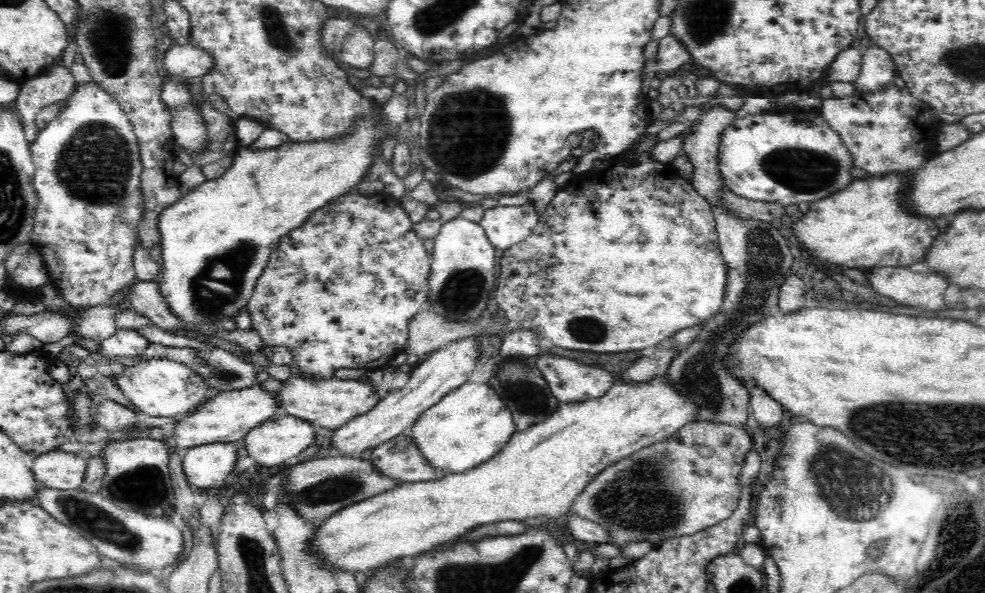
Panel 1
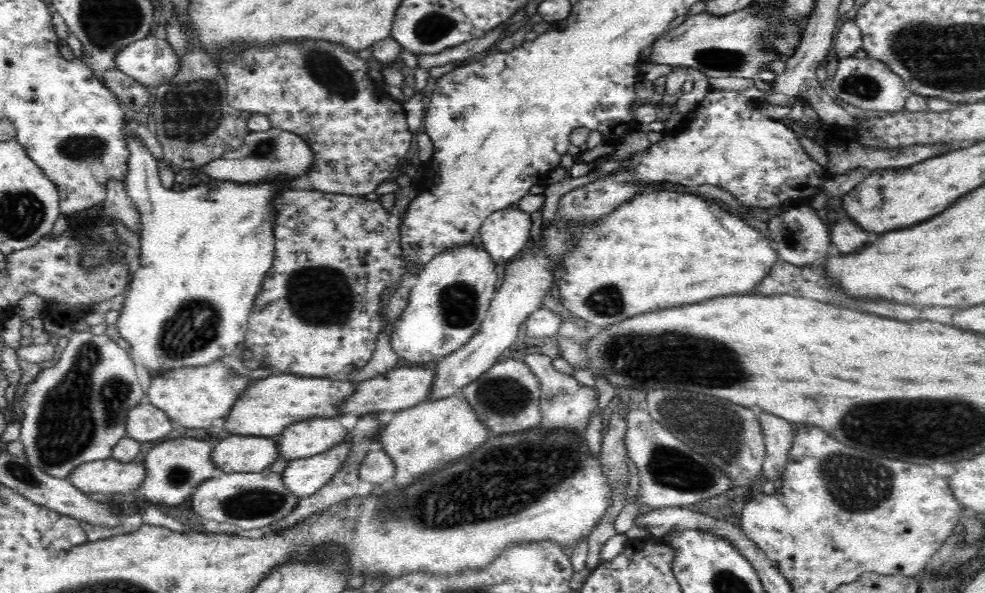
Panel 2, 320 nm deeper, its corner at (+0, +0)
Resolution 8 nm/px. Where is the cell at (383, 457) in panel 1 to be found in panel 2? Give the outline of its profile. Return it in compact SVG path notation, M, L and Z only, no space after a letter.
M381 447L366 454L359 468L359 478L374 486L387 485L395 475L396 465Z

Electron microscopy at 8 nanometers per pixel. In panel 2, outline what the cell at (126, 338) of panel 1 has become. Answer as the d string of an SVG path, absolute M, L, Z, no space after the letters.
M42 316L44 331L68 338L58 362L44 368L38 376L25 386L21 399L24 417L21 422L19 440L24 445L26 460L50 476L68 479L80 464L112 457L113 448L126 434L126 416L138 406L142 388L134 372L130 353L114 343L106 333L94 335L89 331L74 331L69 326L60 326L52 318Z

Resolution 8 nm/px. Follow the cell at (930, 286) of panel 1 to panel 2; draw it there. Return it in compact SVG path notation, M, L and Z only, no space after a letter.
M842 216L840 220L836 220L830 228L832 228L829 230L832 232L832 242L838 246L840 254L854 252L856 248L862 248L864 244L868 244L868 240L876 240L872 232L862 230L862 226L848 216Z

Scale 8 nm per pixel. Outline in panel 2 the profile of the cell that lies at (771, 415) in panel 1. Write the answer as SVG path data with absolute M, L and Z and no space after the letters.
M760 414L759 421L765 442L762 478L768 481L782 479L784 468L788 464L788 452L794 439L792 426L789 420L780 420L778 416L772 414Z

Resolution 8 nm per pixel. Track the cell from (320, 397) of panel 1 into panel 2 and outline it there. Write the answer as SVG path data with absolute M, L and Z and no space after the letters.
M417 367L392 368L385 374L377 375L371 379L365 379L356 384L354 394L340 404L340 413L338 417L344 414L355 414L362 416L368 413L378 413L381 415L391 415L395 411L412 408L417 404L430 400L432 384L434 384L434 374L436 370Z

